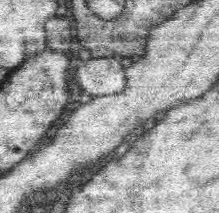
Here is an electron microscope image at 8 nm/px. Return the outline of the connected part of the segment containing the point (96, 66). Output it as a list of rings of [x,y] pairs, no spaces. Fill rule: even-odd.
[[[114,56],[82,61],[75,71],[75,81],[85,94],[105,97],[125,89],[125,67]]]

